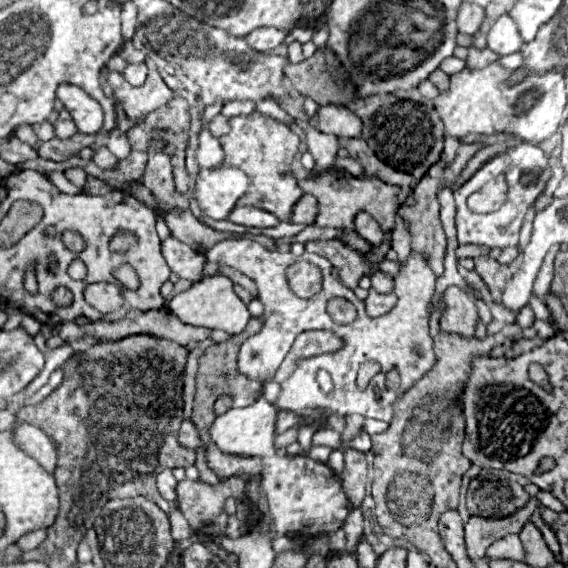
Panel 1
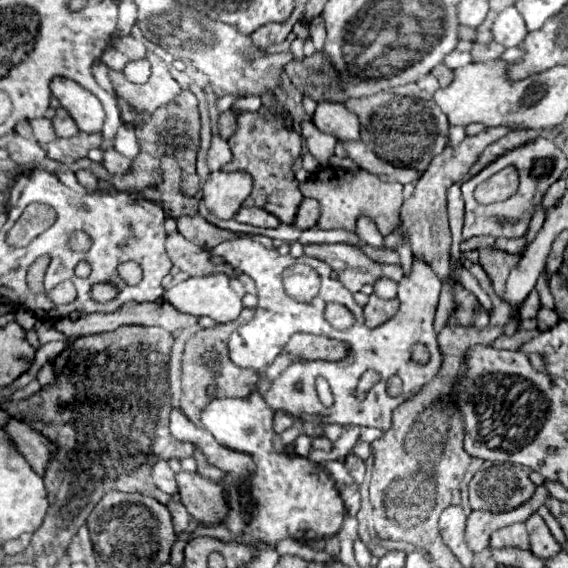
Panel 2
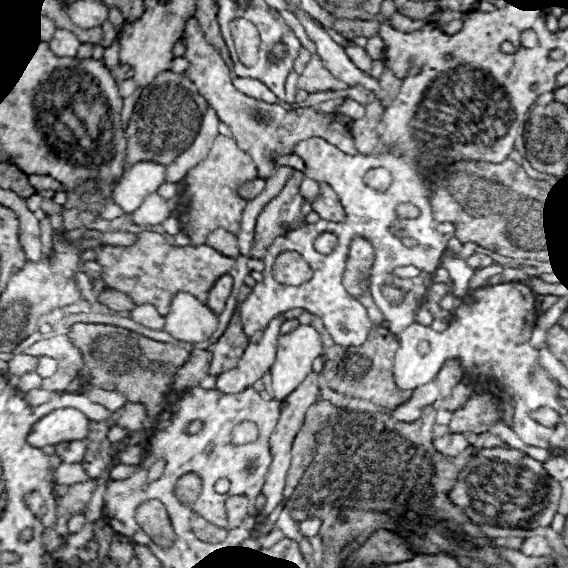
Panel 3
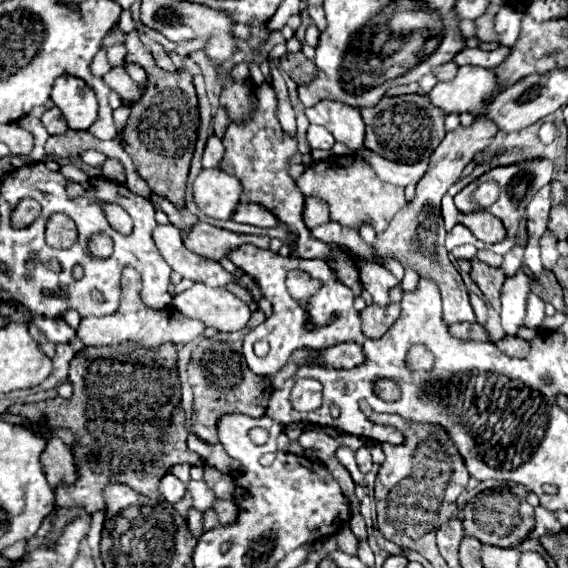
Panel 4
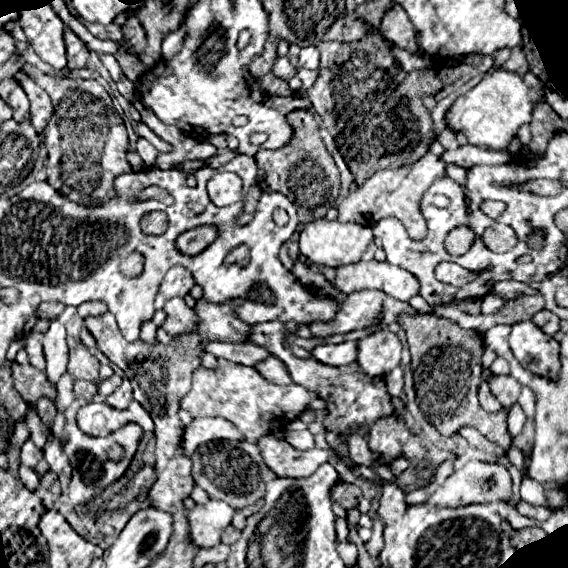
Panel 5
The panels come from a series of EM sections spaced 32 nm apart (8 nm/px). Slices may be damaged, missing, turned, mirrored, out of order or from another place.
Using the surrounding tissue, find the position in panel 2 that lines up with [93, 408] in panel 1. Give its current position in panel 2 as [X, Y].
[80, 402]

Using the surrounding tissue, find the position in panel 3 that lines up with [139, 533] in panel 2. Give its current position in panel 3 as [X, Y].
[505, 483]

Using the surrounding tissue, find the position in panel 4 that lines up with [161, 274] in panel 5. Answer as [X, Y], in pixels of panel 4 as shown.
[388, 336]

